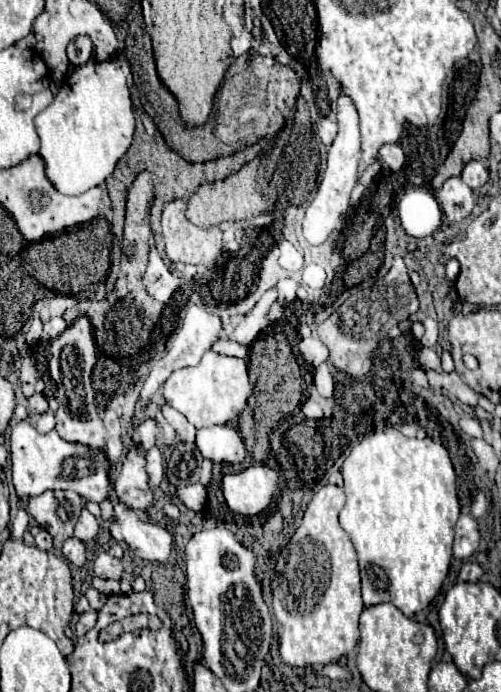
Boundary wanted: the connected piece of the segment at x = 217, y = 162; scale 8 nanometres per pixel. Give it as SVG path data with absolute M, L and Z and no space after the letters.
M250 145L246 149L240 149L238 153L230 155L230 157L220 157L220 159L214 159L214 179L220 181L220 179L226 179L228 175L240 171L248 161L252 161L256 157L256 153L260 151L258 145Z

